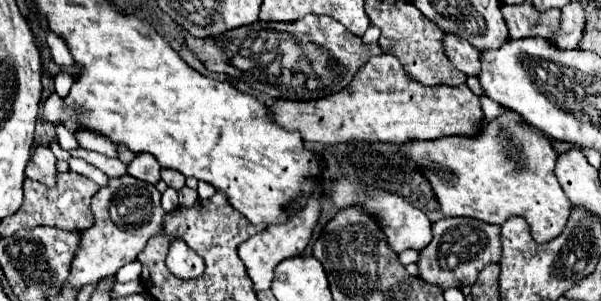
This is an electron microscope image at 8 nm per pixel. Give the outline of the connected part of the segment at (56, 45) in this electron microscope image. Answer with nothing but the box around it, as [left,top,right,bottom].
[46,29,74,68]

